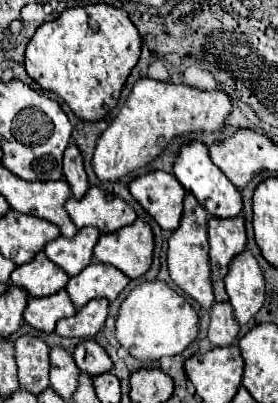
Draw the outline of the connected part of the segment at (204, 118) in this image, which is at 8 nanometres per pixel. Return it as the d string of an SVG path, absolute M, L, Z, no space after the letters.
M141 78L135 82L129 98L125 100L125 106L119 110L115 120L99 136L95 152L93 152L93 170L101 182L119 180L119 178L127 176L129 172L133 172L135 168L143 168L145 164L149 164L151 158L159 156L175 136L201 132L201 130L203 132L219 132L225 126L229 112L231 112L231 100L221 90L209 92L209 90L199 90L199 88L193 88L187 84L173 84L173 82L153 80L153 78Z

